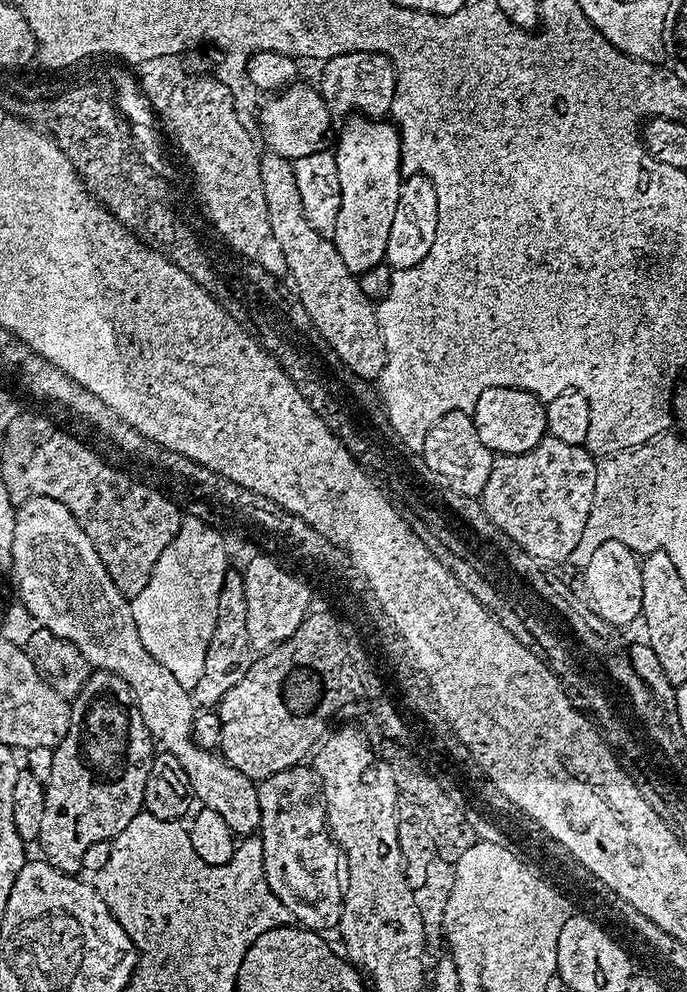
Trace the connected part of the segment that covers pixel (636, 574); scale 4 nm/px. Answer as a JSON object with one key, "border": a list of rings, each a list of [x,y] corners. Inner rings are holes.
{"border":[[[602,542],[590,554],[590,562],[582,569],[582,588],[588,594],[588,602],[593,612],[608,622],[611,626],[632,624],[642,616],[642,560],[637,553],[630,550],[630,546],[622,546],[622,542]]]}

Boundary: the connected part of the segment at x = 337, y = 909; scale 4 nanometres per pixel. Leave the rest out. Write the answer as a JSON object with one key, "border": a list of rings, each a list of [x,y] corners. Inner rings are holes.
{"border":[[[311,767],[287,768],[270,778],[259,781],[258,804],[260,806],[260,826],[258,835],[264,851],[264,873],[270,890],[290,910],[293,921],[301,928],[312,932],[327,933],[327,928],[339,929],[342,914],[342,853],[340,845],[332,839],[328,831],[328,813],[324,810],[324,798],[320,781]]]}

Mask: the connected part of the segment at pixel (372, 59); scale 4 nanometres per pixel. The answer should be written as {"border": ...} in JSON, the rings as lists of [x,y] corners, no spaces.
{"border":[[[347,52],[323,63],[318,91],[333,115],[358,113],[369,119],[383,119],[395,107],[395,61],[381,52]]]}

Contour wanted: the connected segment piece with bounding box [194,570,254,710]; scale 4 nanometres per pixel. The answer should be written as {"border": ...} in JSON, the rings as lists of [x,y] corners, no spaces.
{"border":[[[229,571],[224,577],[224,585],[220,591],[216,625],[214,634],[206,650],[206,666],[202,668],[202,678],[198,678],[198,686],[194,689],[194,700],[201,709],[215,709],[230,694],[233,686],[238,686],[242,678],[246,678],[246,670],[250,670],[254,659],[252,636],[248,633],[248,585],[245,577]]]}

